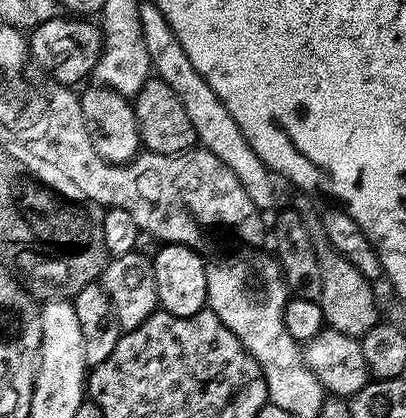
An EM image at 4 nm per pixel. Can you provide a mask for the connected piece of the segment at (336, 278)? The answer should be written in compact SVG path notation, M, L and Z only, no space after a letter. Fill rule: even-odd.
M297 196L294 208L300 218L306 223L310 231L310 239L314 243L314 251L318 255L318 267L322 270L322 295L319 302L322 307L325 326L329 329L342 331L342 335L350 335L354 338L363 337L370 327L374 327L381 320L380 309L376 306L376 293L373 282L357 271L349 261L330 243L330 239L324 230L324 219L321 210L316 210L316 205L311 196Z

